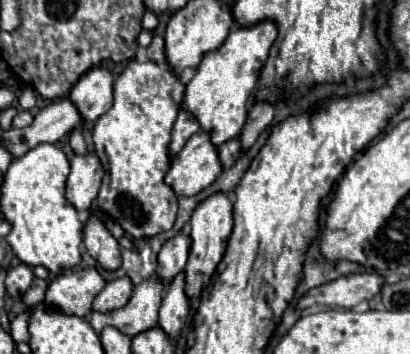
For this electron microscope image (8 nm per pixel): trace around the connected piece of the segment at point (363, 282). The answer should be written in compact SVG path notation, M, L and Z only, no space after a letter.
M375 272L341 276L329 284L309 290L299 300L297 306L303 310L309 306L315 306L315 304L335 304L335 306L343 306L343 308L353 308L359 302L371 300L375 294L379 294L383 284L385 284L385 278Z

